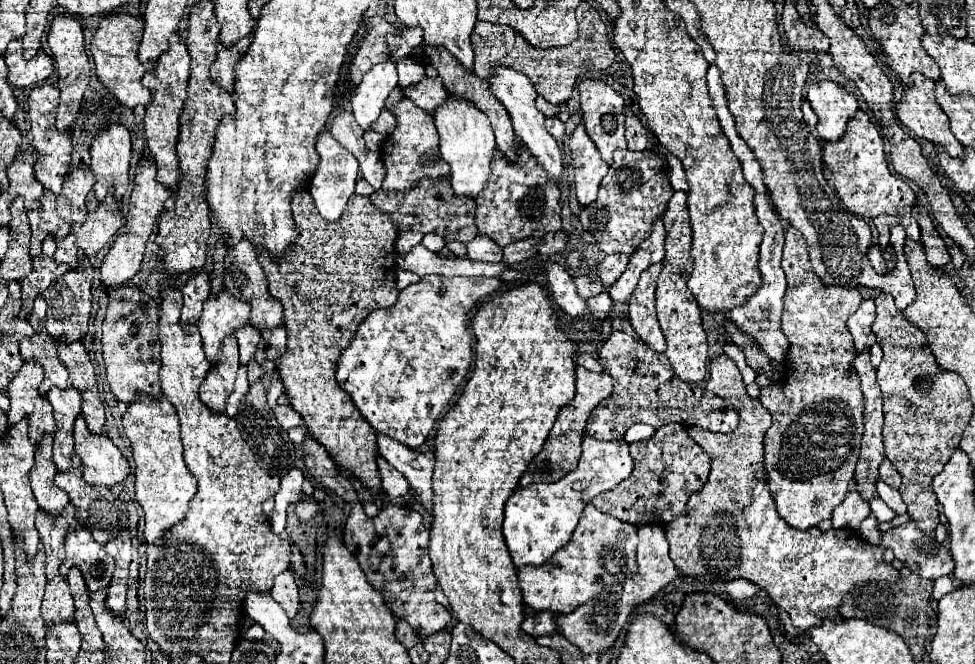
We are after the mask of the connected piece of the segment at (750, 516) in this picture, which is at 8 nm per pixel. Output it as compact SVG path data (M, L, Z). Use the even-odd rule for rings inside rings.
M725 355L711 359L711 377L707 381L707 389L719 395L721 399L733 401L737 405L735 411L739 411L739 425L731 433L711 433L701 427L687 429L691 439L695 439L695 443L699 443L709 453L711 473L709 481L689 497L687 513L675 517L671 523L663 527L667 541L671 545L671 559L677 571L683 577L695 577L695 579L705 577L707 581L733 581L733 579L751 581L759 589L765 589L767 595L789 613L793 625L801 633L819 625L825 617L841 623L843 617L839 615L839 605L857 583L881 581L881 579L891 583L899 581L899 571L895 571L891 565L883 561L883 551L867 543L865 539L859 539L855 531L847 529L821 531L817 527L809 531L795 531L785 521L781 521L773 497L769 493L763 469L763 435L771 427L769 411L757 399L751 399L747 395L747 389L741 383L739 369Z

